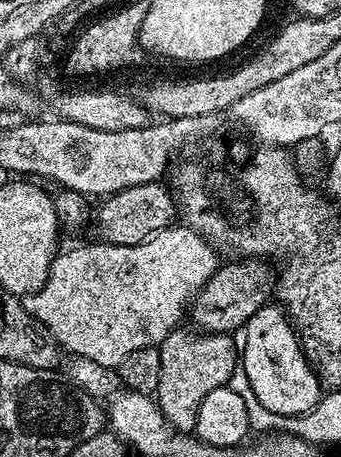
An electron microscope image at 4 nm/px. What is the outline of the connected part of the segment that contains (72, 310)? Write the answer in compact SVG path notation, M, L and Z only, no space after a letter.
M174 224L168 228L159 231L150 239L146 239L136 246L120 246L119 244L107 244L105 242L97 242L98 244L86 244L78 248L74 248L68 252L66 250L59 251L54 257L54 265L50 267L50 276L46 280L46 285L38 292L33 292L30 296L25 297L24 303L28 314L32 314L32 318L36 318L45 326L47 333L67 353L71 355L86 357L92 359L97 365L104 365L105 368L117 368L120 362L128 358L135 350L157 347L172 331L177 329L177 324L181 318L185 317L188 307L193 303L200 289L210 281L211 276L220 267L220 259L218 260L215 247L201 233L196 232L193 228L184 224Z

